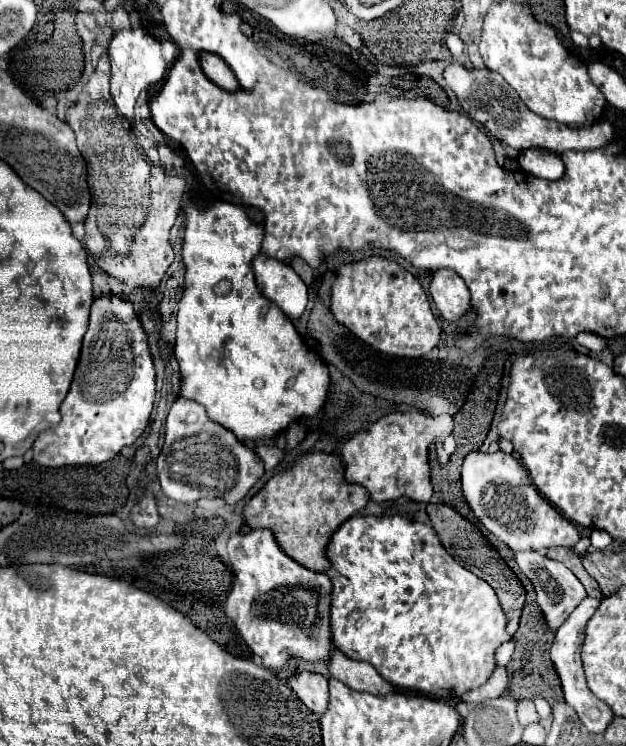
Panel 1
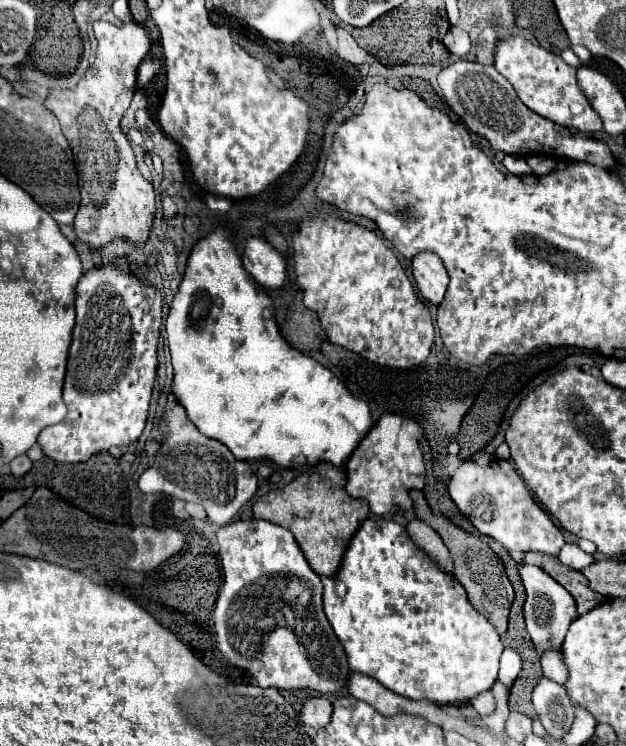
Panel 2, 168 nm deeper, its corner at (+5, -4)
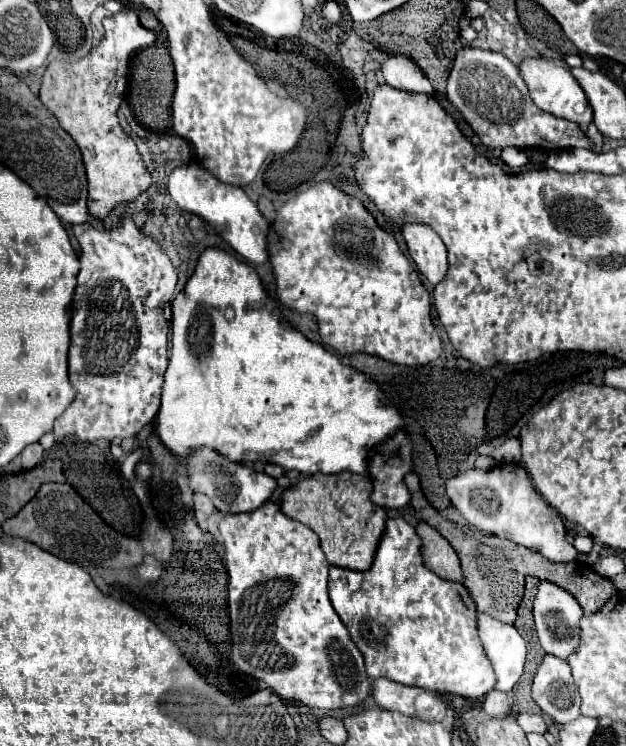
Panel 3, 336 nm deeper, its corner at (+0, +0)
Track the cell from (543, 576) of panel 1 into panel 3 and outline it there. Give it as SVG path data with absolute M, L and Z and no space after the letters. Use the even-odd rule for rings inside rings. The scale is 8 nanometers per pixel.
M540 580L538 592L534 598L534 622L536 622L536 632L540 638L540 644L546 654L552 654L552 656L564 660L574 652L574 648L578 646L578 634L580 634L578 622L580 622L582 614L584 612L580 608L580 604L576 602L576 598L570 592L566 592L564 588L560 588L552 582Z

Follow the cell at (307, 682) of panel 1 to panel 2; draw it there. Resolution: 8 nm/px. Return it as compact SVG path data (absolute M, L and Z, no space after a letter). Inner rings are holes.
M323 696L309 698L307 704L303 706L303 712L301 712L305 726L309 726L313 730L323 730L331 722L331 714L333 714L333 706Z

